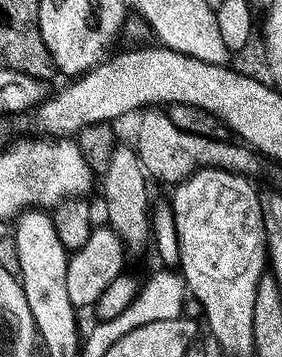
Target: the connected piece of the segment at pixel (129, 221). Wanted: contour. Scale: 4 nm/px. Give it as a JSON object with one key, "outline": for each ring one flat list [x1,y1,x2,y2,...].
{"outline":[[117,143,110,157,110,166,102,173,98,192,104,195,104,212,108,215,107,227,111,228,125,249,140,252,150,244,150,203,148,204,148,184,150,177,140,165,140,159,131,143]]}

